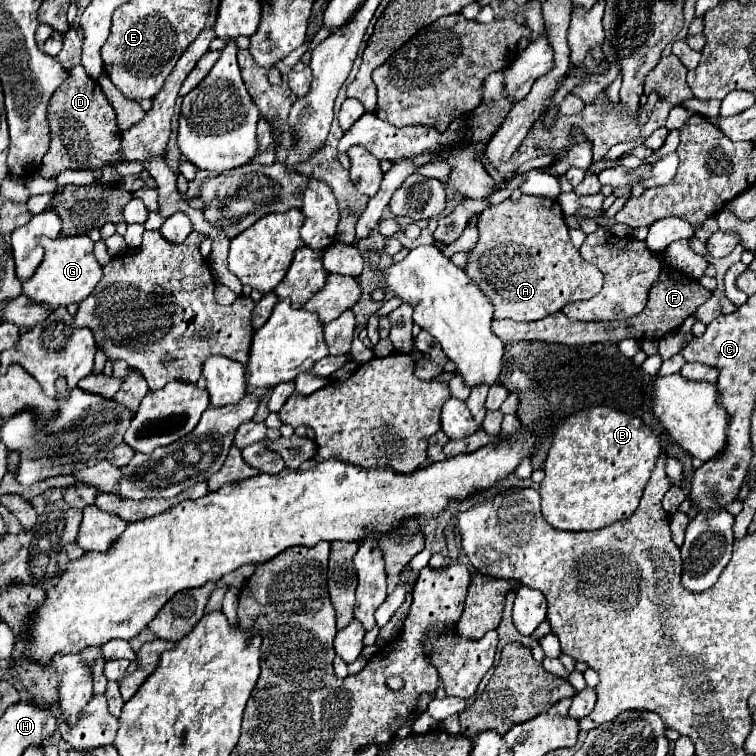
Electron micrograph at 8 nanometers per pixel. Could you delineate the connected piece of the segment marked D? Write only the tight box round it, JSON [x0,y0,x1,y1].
[38,65,126,187]

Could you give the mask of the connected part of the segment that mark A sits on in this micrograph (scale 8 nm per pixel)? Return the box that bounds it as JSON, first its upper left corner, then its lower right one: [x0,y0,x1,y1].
[466,195,602,321]

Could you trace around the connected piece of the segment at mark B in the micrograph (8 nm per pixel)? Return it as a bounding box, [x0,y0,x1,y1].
[540,407,660,531]

